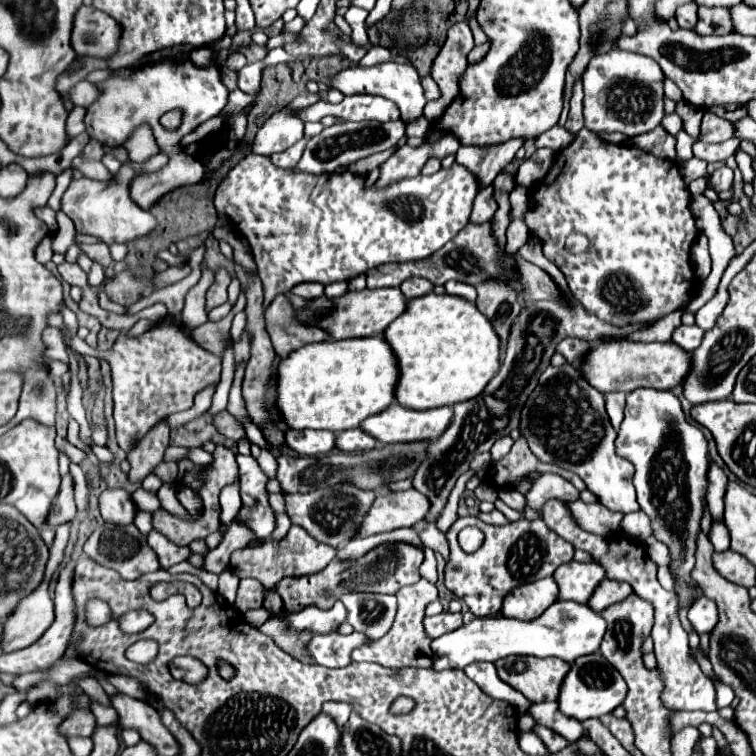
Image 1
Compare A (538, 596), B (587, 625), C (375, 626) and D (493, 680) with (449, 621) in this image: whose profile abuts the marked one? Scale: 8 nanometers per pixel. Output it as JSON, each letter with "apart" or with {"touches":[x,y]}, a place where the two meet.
{"A":"apart","B":{"touches":[447,632]},"C":"apart","D":"apart"}

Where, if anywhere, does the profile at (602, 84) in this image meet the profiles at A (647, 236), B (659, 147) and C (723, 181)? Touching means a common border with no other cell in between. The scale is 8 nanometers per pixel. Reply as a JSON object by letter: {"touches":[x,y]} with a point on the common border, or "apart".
{"A":{"touches":[591,130]},"B":{"touches":[645,132]},"C":"apart"}

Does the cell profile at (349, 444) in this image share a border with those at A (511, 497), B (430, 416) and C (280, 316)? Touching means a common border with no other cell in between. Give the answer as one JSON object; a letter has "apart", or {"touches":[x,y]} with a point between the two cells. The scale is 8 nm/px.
{"A":"apart","B":{"touches":[371,435]},"C":"apart"}

